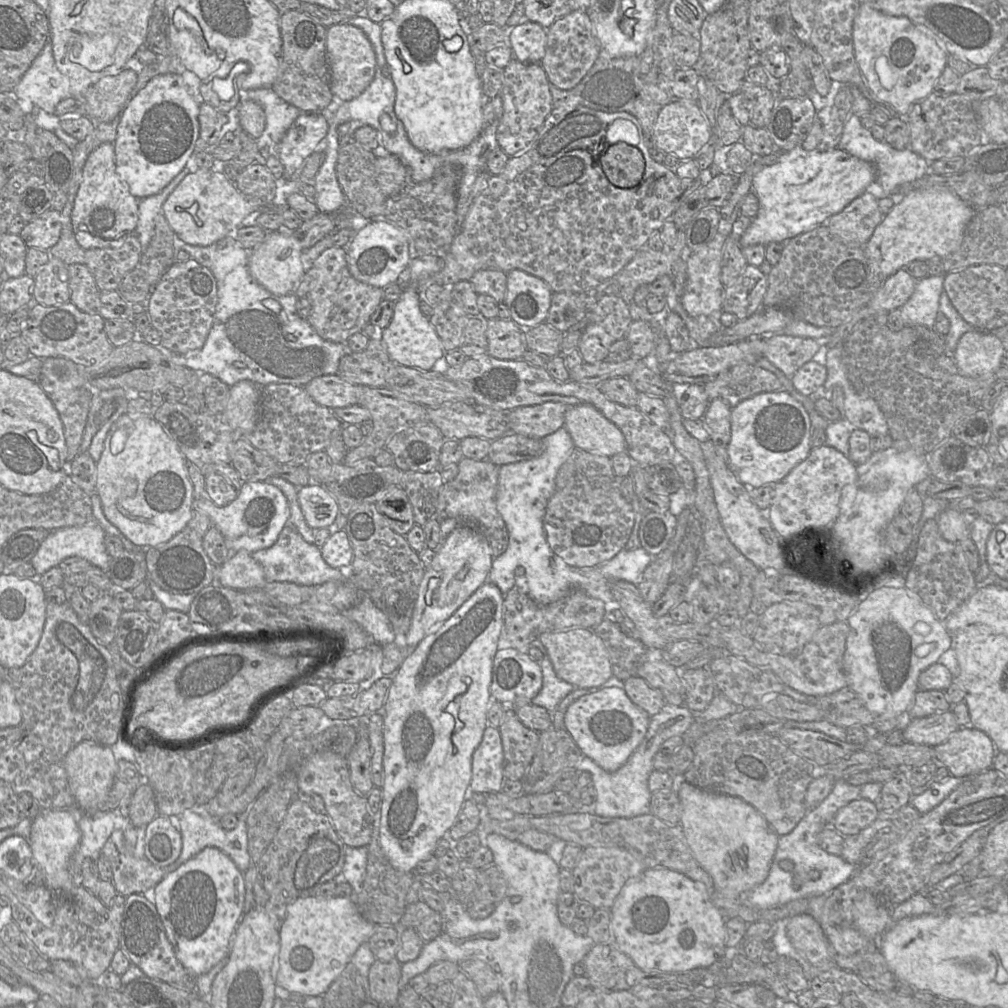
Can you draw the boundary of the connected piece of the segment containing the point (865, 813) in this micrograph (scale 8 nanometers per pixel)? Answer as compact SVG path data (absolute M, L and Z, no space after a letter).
M859 798L837 812L831 827L844 837L857 835L874 822L879 811L879 802Z

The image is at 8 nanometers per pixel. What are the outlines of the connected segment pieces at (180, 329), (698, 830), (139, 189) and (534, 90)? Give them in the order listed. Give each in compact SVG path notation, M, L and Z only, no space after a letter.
M190 258L176 261L151 289L147 300L150 325L161 335L160 345L185 354L203 347L213 322L217 304L217 281L207 267Z
M678 780L681 826L687 843L701 867L711 876L714 886L725 897L737 897L765 881L777 849L779 836L764 816L741 798L703 790L685 780Z
M165 74L151 79L136 95L132 95L120 114L114 141L116 172L128 185L130 193L143 199L161 192L185 167L194 155L200 138L200 104L190 94L181 75Z
M513 57L504 68L503 86L499 94L503 112L496 139L499 148L509 157L521 153L533 141L551 113L553 101L550 86L541 63L524 63Z

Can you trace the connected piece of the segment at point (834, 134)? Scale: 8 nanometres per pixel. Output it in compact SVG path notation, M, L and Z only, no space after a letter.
M834 106L815 113L813 123L801 146L807 151L825 152L838 147L844 129Z

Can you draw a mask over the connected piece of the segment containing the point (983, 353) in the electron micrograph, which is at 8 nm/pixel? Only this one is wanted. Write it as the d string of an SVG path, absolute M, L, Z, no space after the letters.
M972 329L960 338L954 360L960 372L971 378L990 375L1002 367L1003 341L990 331Z

